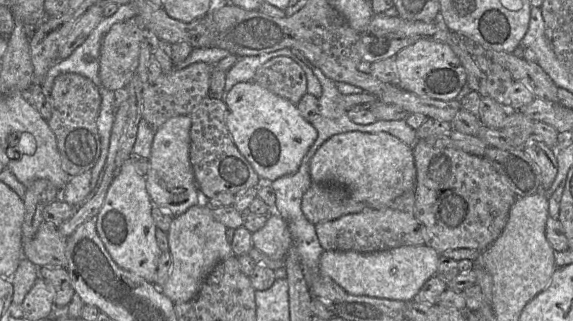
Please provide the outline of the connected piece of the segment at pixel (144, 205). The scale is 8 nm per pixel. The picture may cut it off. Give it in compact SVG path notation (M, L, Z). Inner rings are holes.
M130 158L122 164L114 176L104 203L95 218L97 233L114 262L120 268L154 284L158 260L162 252L156 241L157 227L152 216L152 208L153 202L147 190L146 177L137 171L132 158Z

